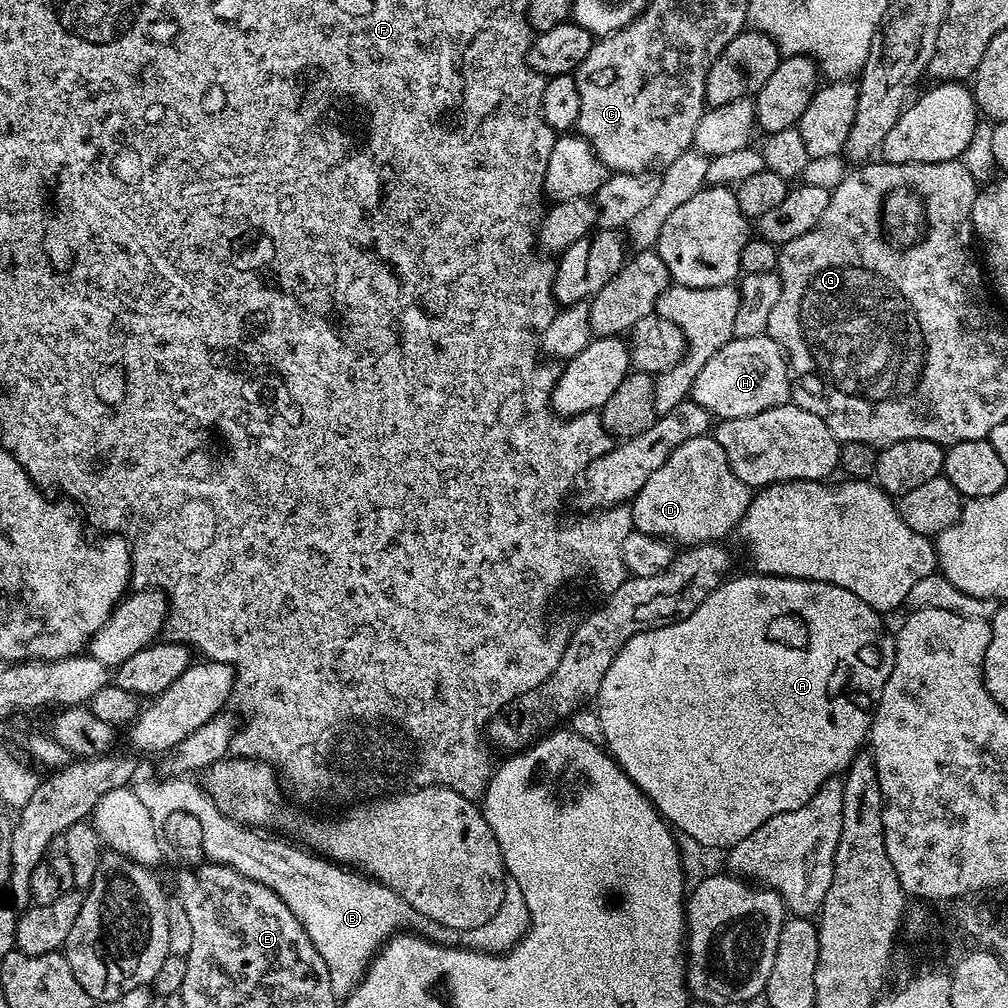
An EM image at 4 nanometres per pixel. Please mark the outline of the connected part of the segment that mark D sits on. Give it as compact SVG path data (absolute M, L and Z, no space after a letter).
M705 434L682 442L682 446L674 449L670 458L666 458L666 462L662 462L662 466L658 466L658 470L654 470L650 478L646 478L646 486L642 486L642 490L638 490L638 494L630 502L632 526L635 531L658 536L676 546L720 542L731 528L733 531L739 525L748 509L749 499L748 485L736 477L734 470L730 470L726 454L722 454L722 446L718 446L715 435Z

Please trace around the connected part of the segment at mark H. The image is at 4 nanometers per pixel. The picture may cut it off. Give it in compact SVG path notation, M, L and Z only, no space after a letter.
M766 334L729 340L722 350L718 350L718 354L708 359L702 370L698 370L690 399L705 408L717 421L746 418L766 410L766 406L772 408L772 390L768 390L768 346L771 341Z

